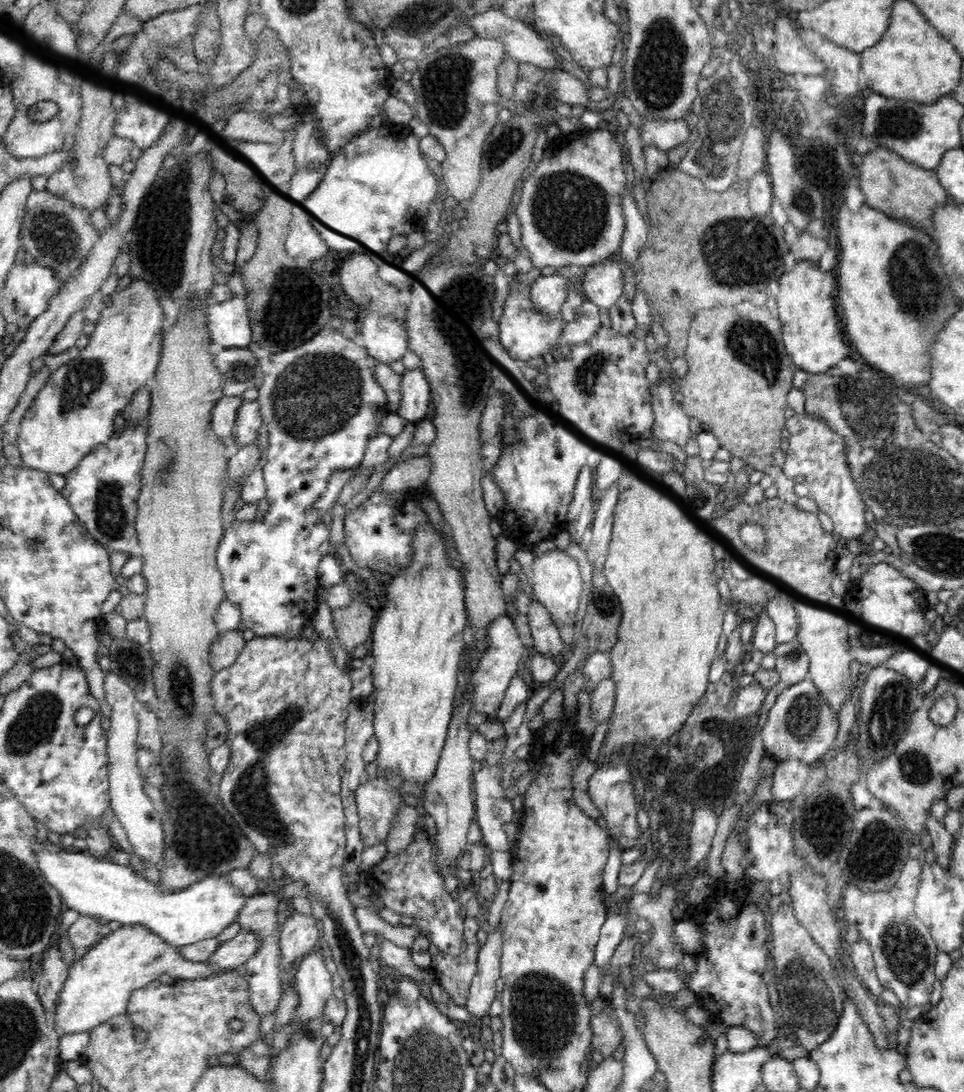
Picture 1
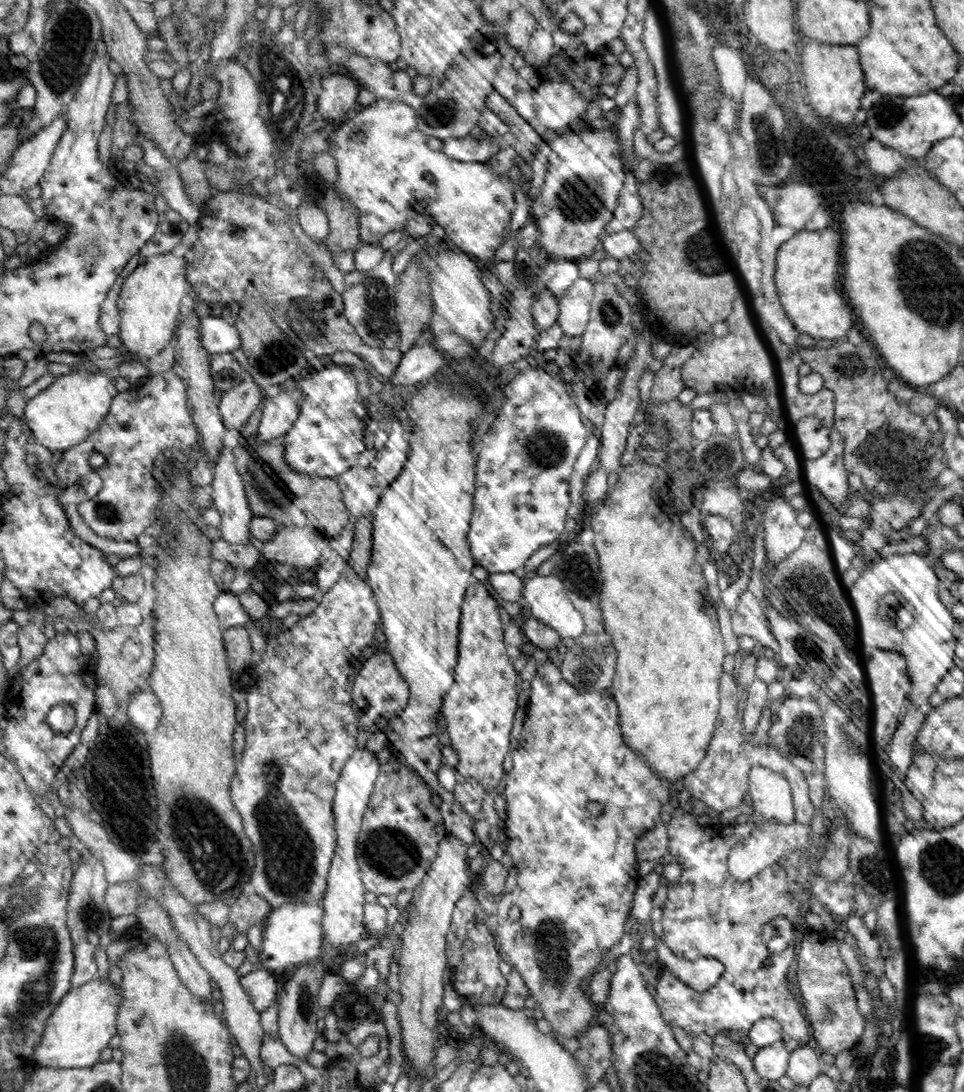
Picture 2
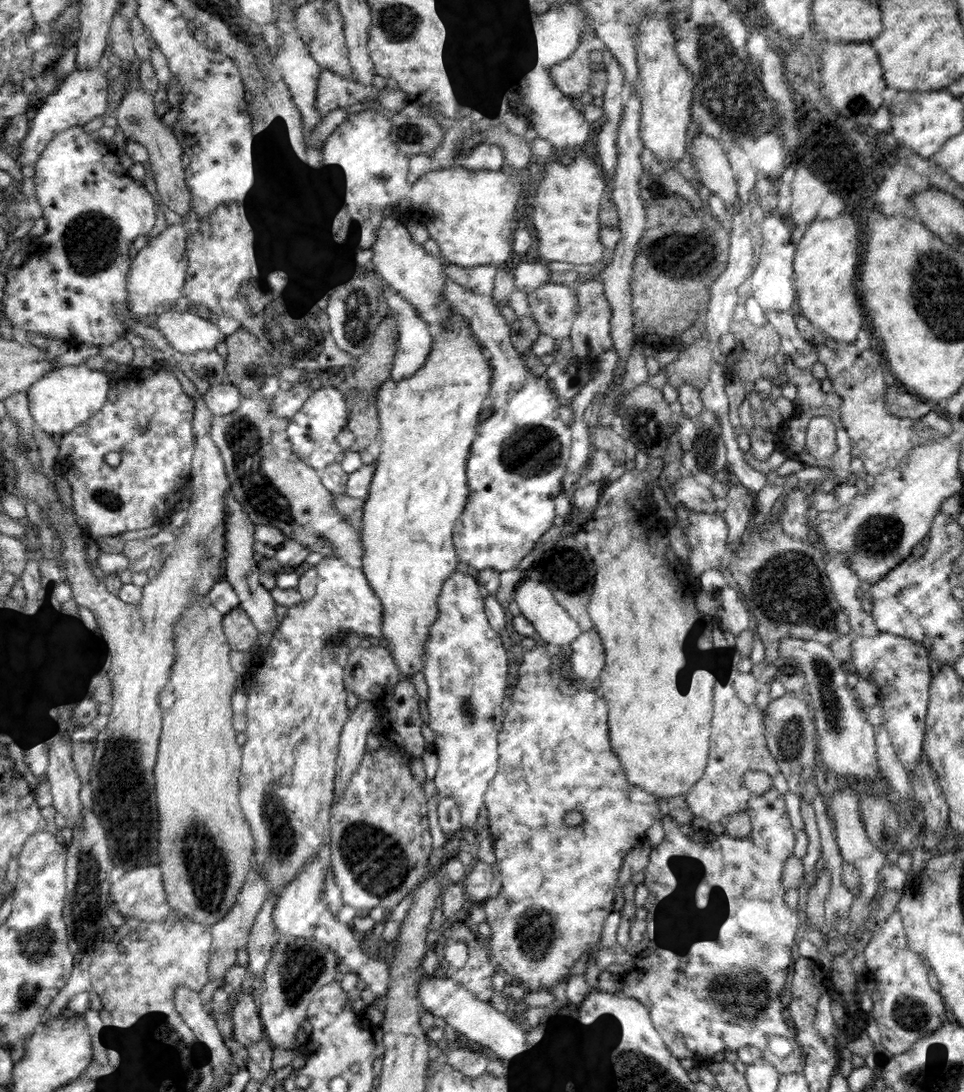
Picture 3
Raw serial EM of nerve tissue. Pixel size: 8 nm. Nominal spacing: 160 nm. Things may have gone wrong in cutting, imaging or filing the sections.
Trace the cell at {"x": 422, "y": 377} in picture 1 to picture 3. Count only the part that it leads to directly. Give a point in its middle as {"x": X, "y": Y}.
{"x": 416, "y": 343}

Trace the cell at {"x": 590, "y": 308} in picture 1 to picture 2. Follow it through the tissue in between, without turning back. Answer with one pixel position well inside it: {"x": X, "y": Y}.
{"x": 573, "y": 307}

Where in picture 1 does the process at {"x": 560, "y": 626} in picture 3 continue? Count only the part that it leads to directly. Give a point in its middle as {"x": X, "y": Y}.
{"x": 555, "y": 583}

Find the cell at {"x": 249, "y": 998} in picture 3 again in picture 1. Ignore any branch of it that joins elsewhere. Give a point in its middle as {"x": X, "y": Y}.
{"x": 127, "y": 959}

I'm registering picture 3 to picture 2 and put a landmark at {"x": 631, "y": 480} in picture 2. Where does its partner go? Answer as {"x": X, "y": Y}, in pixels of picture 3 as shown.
{"x": 620, "y": 483}

